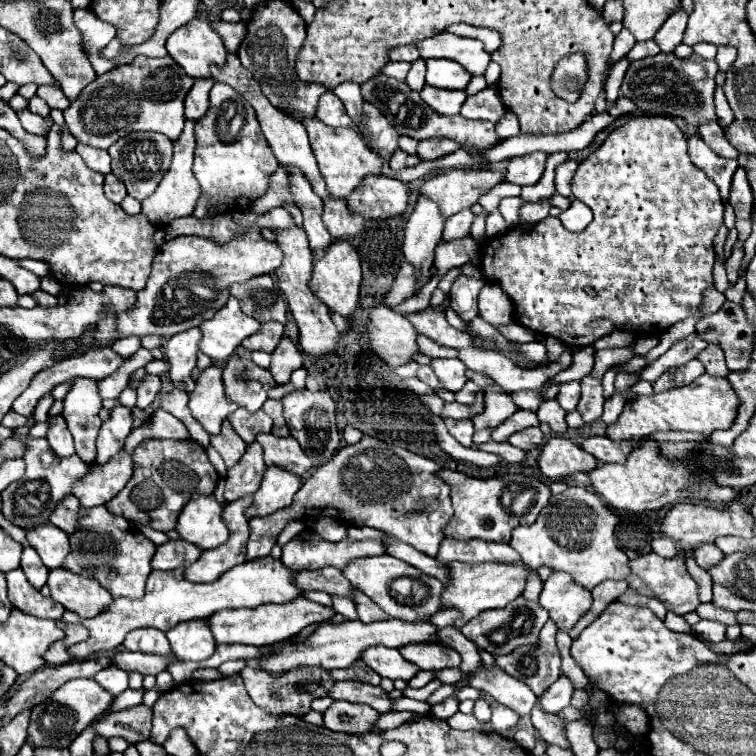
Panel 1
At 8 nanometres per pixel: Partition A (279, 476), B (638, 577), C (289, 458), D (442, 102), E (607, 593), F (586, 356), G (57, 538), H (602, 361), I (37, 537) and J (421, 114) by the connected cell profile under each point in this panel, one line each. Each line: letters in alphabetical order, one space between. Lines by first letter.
A
B
C
D
E
F
G I
H
J

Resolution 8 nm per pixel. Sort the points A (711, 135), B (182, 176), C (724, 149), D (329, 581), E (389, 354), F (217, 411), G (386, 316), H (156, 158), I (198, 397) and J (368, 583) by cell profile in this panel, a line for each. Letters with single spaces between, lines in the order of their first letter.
A C
B
D
E G
F I
H
J

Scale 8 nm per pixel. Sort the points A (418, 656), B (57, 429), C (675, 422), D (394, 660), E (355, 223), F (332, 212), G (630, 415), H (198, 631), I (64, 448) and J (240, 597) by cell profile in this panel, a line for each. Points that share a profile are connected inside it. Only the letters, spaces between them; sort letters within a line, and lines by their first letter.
A
B I
C G
D
E F
H
J

